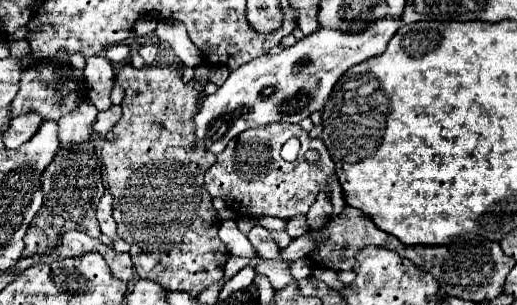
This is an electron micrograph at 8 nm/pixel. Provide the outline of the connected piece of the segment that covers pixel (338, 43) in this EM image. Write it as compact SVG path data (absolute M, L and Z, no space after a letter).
M383 18L383 22L375 22L375 26L363 34L317 30L275 56L259 56L231 70L223 86L213 96L205 96L201 110L195 114L195 138L205 144L207 152L221 154L227 142L247 128L259 128L271 122L297 124L311 112L323 110L325 100L341 74L353 64L381 54L401 24L401 18Z

